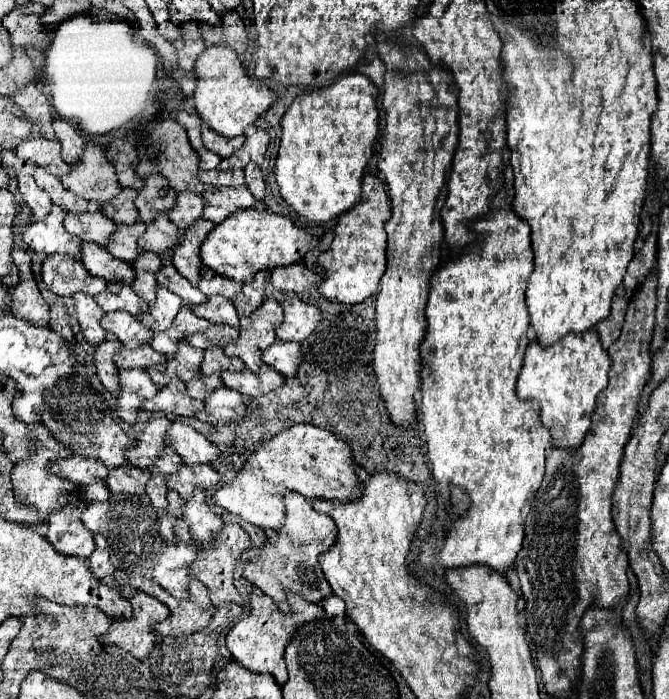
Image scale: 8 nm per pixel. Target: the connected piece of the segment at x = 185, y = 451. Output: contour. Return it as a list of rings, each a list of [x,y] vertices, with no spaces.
[[[172,421],[168,427],[166,445],[172,447],[188,465],[210,463],[214,457],[218,457],[218,449],[204,435],[180,421]]]

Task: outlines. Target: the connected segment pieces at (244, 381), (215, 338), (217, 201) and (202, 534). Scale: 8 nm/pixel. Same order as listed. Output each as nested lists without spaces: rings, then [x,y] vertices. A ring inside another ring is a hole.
[[[262,365],[258,373],[244,369],[244,371],[224,371],[222,373],[222,383],[242,395],[248,397],[258,397],[264,395],[272,389],[276,389],[278,385],[284,383],[284,375],[278,373],[274,367],[270,365]]]
[[[214,325],[208,331],[204,331],[204,335],[214,345],[224,345],[224,343],[236,339],[240,335],[240,331],[238,331],[238,327],[230,327],[230,325]]]
[[[246,185],[218,187],[216,191],[204,191],[202,199],[204,199],[204,217],[210,219],[212,223],[222,223],[222,219],[232,215],[234,211],[256,205]]]
[[[196,489],[192,494],[192,499],[184,501],[182,505],[182,519],[188,523],[190,533],[196,541],[208,541],[212,539],[212,533],[220,529],[222,517],[216,515],[205,502],[205,491]]]

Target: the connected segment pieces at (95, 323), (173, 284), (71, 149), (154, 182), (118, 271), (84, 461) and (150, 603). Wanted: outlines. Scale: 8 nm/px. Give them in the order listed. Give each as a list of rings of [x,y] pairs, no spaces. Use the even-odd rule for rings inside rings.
[[[76,293],[72,295],[74,299],[74,311],[76,311],[76,317],[78,317],[78,325],[86,337],[88,343],[96,345],[98,341],[104,341],[104,329],[100,327],[100,317],[102,317],[102,307],[90,297],[90,295],[84,295],[84,293]]]
[[[166,261],[166,263],[160,267],[160,271],[156,273],[156,281],[158,281],[158,285],[162,285],[162,287],[170,289],[172,293],[176,293],[178,297],[182,297],[184,303],[194,303],[194,305],[198,305],[198,303],[202,303],[202,301],[208,299],[200,289],[196,289],[188,279],[184,279],[184,277],[174,269],[174,265],[168,263],[168,261]]]
[[[54,119],[54,133],[56,133],[56,139],[60,141],[62,145],[62,159],[70,165],[78,159],[78,155],[84,151],[84,145],[86,145],[86,137],[80,135],[78,129],[74,129],[72,123],[64,121],[64,119]]]
[[[154,173],[144,179],[144,187],[138,191],[134,203],[140,211],[140,219],[148,223],[158,213],[170,211],[174,207],[174,199],[176,199],[176,191],[168,185],[166,177]]]
[[[82,241],[80,259],[82,265],[88,269],[88,273],[92,273],[94,277],[102,277],[106,281],[124,281],[124,283],[134,281],[134,269],[130,269],[128,263],[114,259],[104,247],[96,243]]]
[[[72,453],[66,459],[54,461],[50,465],[50,471],[58,477],[70,479],[76,485],[88,485],[88,483],[104,479],[108,473],[108,467],[104,467],[104,463],[98,459],[84,457],[80,453]]]
[[[136,593],[130,597],[132,617],[130,619],[112,619],[108,631],[108,643],[114,643],[138,659],[146,659],[154,647],[156,635],[152,625],[168,617],[166,605],[158,603],[146,593]]]

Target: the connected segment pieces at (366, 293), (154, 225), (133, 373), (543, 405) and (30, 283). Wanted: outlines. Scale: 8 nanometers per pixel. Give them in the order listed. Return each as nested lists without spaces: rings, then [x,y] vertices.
[[[366,175],[362,181],[360,203],[338,219],[330,249],[318,255],[318,263],[326,269],[326,279],[320,285],[320,293],[326,299],[354,305],[376,295],[380,277],[384,275],[384,267],[386,267],[384,223],[390,217],[392,217],[392,207],[384,183],[374,175]]]
[[[162,213],[146,225],[146,231],[138,239],[138,247],[142,251],[164,253],[166,249],[172,249],[178,243],[178,237],[180,237],[178,227],[168,219],[166,213]]]
[[[120,369],[120,391],[118,391],[118,417],[134,423],[144,399],[154,397],[156,385],[144,369]]]
[[[596,329],[582,335],[568,333],[550,347],[530,343],[518,377],[516,395],[520,399],[536,399],[540,403],[540,421],[550,431],[554,447],[570,447],[570,451],[576,451],[590,427],[596,397],[608,385],[608,369],[610,357],[602,349]]]
[[[14,247],[12,259],[16,267],[20,269],[18,285],[8,289],[12,313],[18,319],[26,319],[38,327],[46,327],[48,325],[48,303],[42,299],[38,285],[34,281],[32,267],[30,267],[30,253],[20,247]]]

